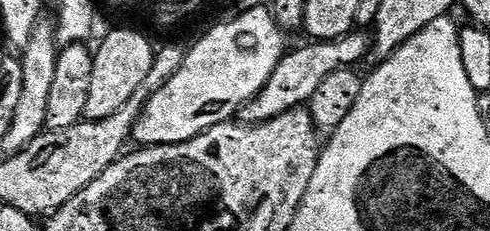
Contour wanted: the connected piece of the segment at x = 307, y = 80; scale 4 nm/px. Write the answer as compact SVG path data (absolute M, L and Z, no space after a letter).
M361 28L337 38L335 42L319 42L317 40L309 43L311 46L302 46L299 50L291 49L283 55L283 58L272 74L265 88L250 101L244 111L247 123L267 122L276 120L276 116L284 116L284 112L305 107L310 97L332 76L332 72L357 67L362 57L369 55L372 50L372 38Z

